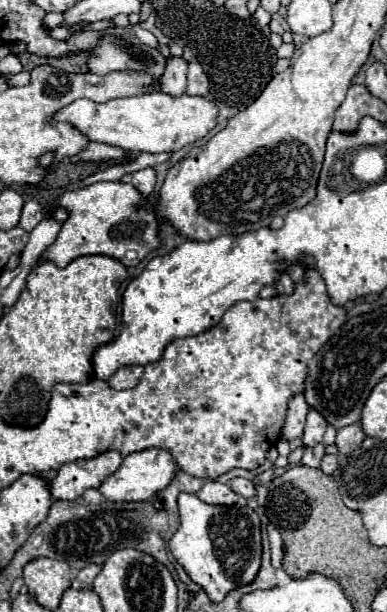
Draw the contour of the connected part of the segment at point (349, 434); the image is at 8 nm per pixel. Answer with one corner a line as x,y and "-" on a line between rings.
358,422
340,428
338,434
336,434
336,446
338,446
338,452
344,454
344,456
350,454
352,450
356,450
356,448
362,444
364,438
366,438
366,436
364,436
364,432
362,432
362,428
360,428

